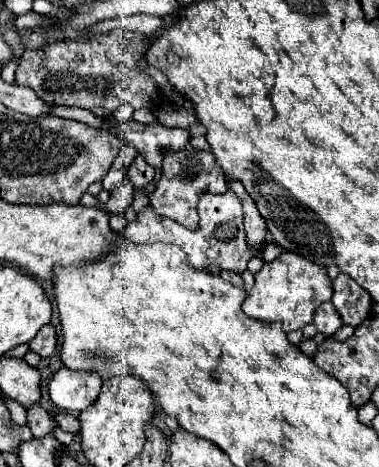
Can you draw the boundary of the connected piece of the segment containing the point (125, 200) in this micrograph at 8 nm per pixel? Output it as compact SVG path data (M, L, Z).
M125 176L125 180L121 180L121 184L117 184L117 188L111 192L109 202L105 204L107 212L113 216L121 216L133 202L133 184L129 180L129 176Z

